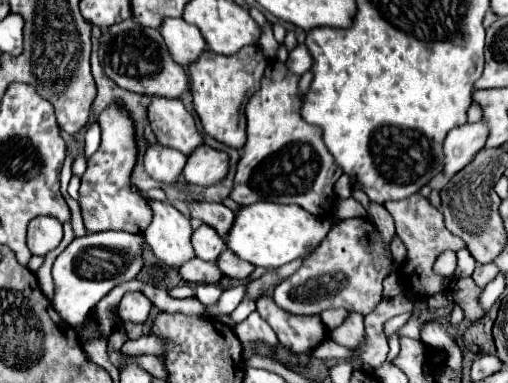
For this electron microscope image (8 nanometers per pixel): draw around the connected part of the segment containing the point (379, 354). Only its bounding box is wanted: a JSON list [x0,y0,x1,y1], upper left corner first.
[356,294,412,366]

